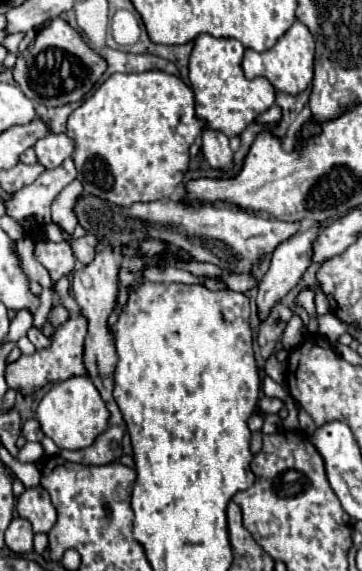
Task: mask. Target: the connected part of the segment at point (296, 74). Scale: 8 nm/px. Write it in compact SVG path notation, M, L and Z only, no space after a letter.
M296 21L284 33L284 37L278 39L278 43L272 49L262 53L246 49L244 61L242 61L242 69L248 79L266 77L276 91L282 91L288 95L298 95L312 83L312 67L314 67L314 39L308 27L302 25L300 21Z

